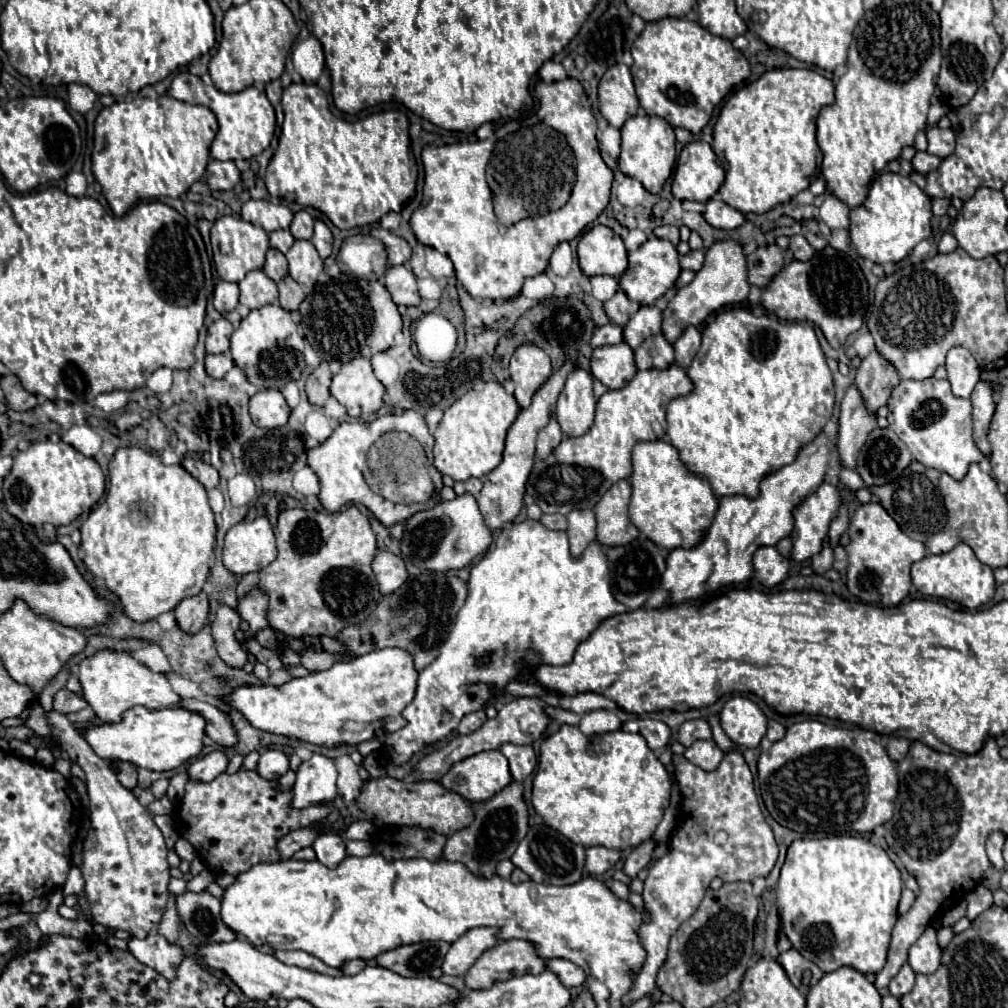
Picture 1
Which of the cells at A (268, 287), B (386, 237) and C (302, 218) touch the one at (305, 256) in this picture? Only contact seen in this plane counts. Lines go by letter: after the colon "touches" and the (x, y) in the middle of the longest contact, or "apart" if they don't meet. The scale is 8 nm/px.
A: apart
B: apart
C: touches (303, 239)

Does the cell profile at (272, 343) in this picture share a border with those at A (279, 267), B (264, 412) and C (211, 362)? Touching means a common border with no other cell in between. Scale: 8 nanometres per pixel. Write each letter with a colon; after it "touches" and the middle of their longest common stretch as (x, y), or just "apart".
A: apart
B: touches (269, 389)
C: touches (232, 358)

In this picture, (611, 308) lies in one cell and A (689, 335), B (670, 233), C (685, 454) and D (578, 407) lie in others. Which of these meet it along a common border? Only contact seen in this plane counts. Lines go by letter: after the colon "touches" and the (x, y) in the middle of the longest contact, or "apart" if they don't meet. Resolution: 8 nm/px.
A: apart
B: apart
C: apart
D: apart

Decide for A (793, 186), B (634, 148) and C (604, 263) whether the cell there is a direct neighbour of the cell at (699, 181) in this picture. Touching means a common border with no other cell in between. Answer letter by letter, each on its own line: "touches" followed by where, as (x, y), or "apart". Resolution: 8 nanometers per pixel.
A: touches (722, 164)
B: touches (674, 166)
C: apart

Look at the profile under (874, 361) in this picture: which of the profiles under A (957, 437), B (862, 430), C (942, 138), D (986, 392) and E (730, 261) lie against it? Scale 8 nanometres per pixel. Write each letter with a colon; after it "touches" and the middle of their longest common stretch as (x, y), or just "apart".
A: touches (892, 391)
B: touches (863, 399)
C: apart
D: apart
E: apart

